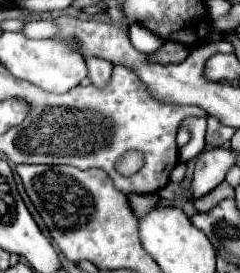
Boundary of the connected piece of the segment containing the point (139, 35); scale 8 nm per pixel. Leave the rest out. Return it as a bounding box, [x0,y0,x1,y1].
[129,25,164,53]

